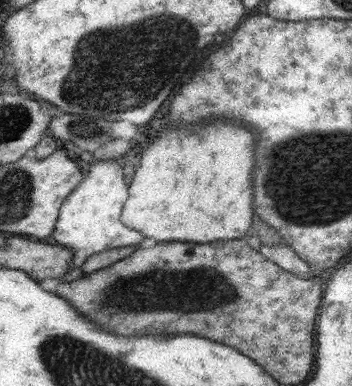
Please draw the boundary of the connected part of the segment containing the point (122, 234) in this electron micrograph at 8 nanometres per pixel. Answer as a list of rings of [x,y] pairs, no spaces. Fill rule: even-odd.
[[[118,160],[95,161],[87,165],[84,181],[80,182],[78,189],[64,201],[63,208],[60,209],[59,220],[55,226],[55,232],[52,233],[56,244],[72,249],[71,268],[81,267],[86,264],[88,258],[108,249],[147,242],[146,236],[140,231],[132,230],[131,227],[127,227],[123,222],[120,222],[120,212],[122,212],[122,206],[124,206],[126,198],[128,198],[128,184],[124,182],[124,172],[122,172],[122,166],[118,164]]]

